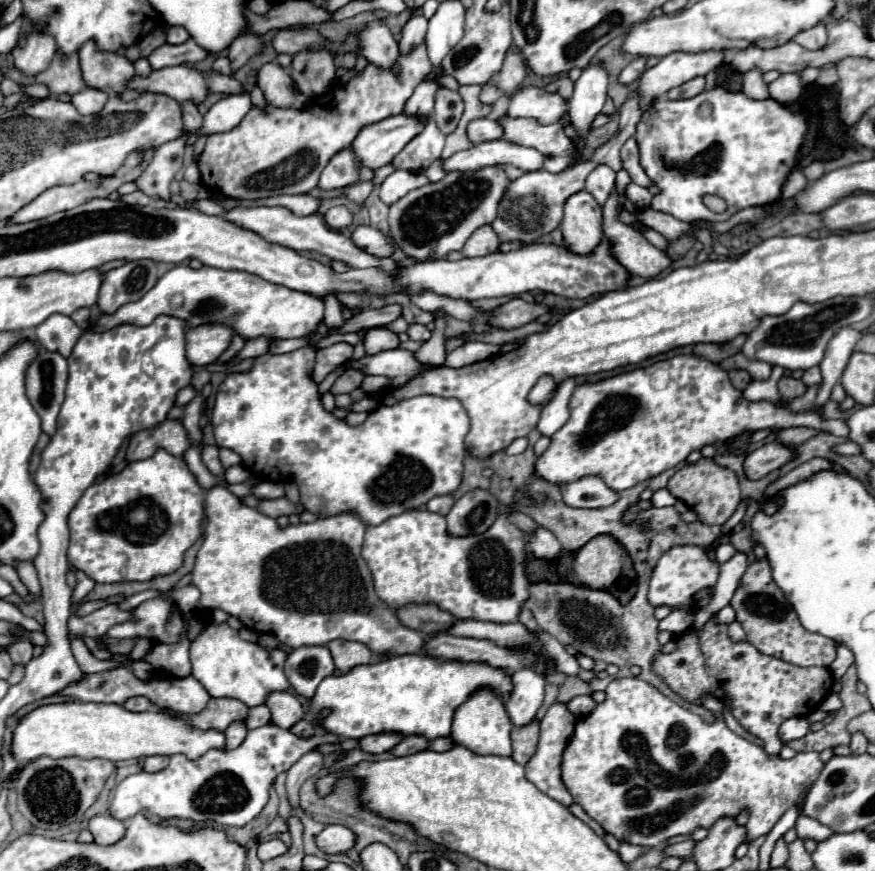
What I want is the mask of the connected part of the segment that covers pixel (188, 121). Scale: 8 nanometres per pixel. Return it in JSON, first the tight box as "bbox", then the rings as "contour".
{"bbox":[182,101,202,131],"contour":[[[182,101],[182,115],[184,115],[184,129],[188,131],[198,131],[200,125],[202,125],[202,115],[198,113],[196,109],[196,103],[194,101]]]}

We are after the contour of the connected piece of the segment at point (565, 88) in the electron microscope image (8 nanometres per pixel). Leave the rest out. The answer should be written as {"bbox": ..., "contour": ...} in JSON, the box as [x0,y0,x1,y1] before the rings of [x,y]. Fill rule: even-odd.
{"bbox":[546,77,574,101],"contour":[[[558,77],[558,79],[554,79],[554,81],[550,81],[546,85],[546,91],[548,93],[560,93],[562,99],[568,101],[570,95],[572,95],[572,91],[574,91],[574,83],[568,77]]]}

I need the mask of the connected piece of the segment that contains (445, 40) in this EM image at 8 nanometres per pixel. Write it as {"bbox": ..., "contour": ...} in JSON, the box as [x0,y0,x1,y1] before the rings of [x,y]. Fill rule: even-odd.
{"bbox":[426,1,464,67],"contour":[[[442,1],[434,17],[430,19],[426,33],[426,47],[434,67],[438,67],[444,55],[464,35],[464,5],[460,1]]]}

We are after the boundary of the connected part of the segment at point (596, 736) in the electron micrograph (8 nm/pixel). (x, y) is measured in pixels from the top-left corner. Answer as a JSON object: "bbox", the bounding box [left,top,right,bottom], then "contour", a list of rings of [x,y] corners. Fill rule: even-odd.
{"bbox":[562,679,824,847],"contour":[[[614,679],[606,689],[606,701],[576,723],[574,737],[562,755],[562,781],[574,803],[618,841],[642,847],[660,847],[670,837],[690,835],[696,827],[708,829],[718,817],[736,817],[742,809],[750,813],[746,823],[750,841],[770,833],[790,805],[802,803],[824,763],[818,759],[818,753],[796,753],[788,761],[768,757],[762,747],[734,735],[726,727],[722,703],[716,697],[708,693],[704,703],[710,711],[718,713],[718,723],[706,725],[698,715],[676,705],[656,687],[640,679]]]}

